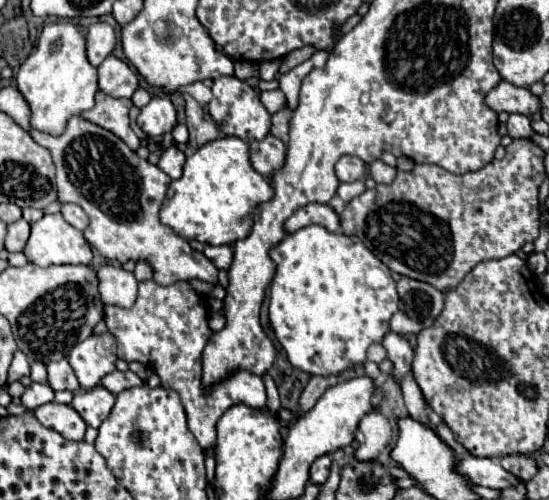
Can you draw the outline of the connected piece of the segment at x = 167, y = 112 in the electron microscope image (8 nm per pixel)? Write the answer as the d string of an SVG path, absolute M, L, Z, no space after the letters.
M154 96L138 114L138 126L152 136L162 136L170 132L176 124L176 108L170 98Z

